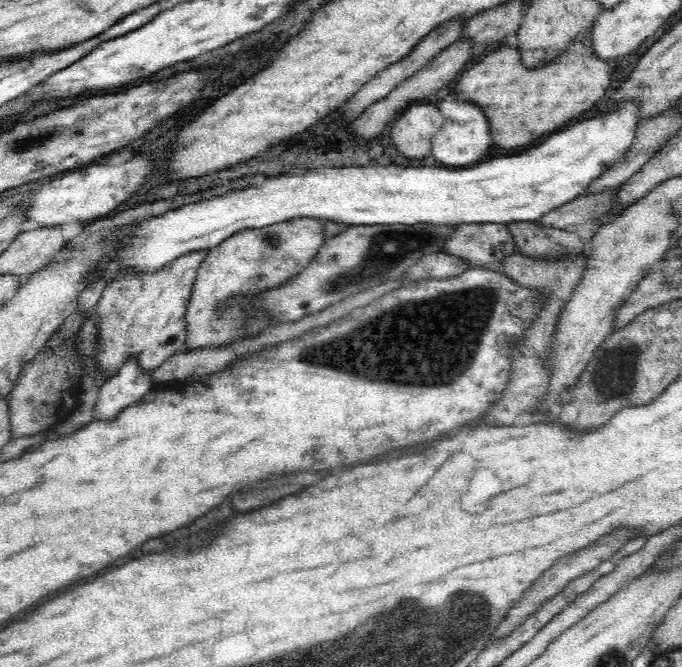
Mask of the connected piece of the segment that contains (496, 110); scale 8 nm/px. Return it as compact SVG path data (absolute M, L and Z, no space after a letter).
M588 34L580 36L580 40L577 37L554 62L536 70L524 70L516 50L504 45L486 55L480 64L460 76L454 94L460 101L482 109L490 122L490 134L494 130L494 144L500 148L526 146L546 132L554 132L578 114L590 110L610 86L612 68L588 50Z

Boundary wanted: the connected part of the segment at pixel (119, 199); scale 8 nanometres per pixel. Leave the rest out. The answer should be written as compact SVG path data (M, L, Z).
M144 154L112 166L86 166L82 168L82 172L70 172L46 186L40 186L40 192L28 198L30 210L28 214L25 214L24 210L24 220L25 216L28 216L30 222L36 222L38 226L44 228L82 220L96 221L106 216L108 212L116 210L146 184L146 180L151 178L148 166L152 166L152 163Z

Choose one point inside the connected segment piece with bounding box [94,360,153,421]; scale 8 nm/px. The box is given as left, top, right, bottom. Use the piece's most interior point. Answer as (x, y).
(127, 386)

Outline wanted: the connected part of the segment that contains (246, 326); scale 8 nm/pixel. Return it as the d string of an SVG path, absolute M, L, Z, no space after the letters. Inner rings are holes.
M300 217L264 229L244 230L215 246L202 260L192 294L185 304L183 349L234 344L238 338L260 336L264 330L280 324L268 309L262 307L262 296L282 289L302 273L314 260L324 240L326 227L320 220Z

